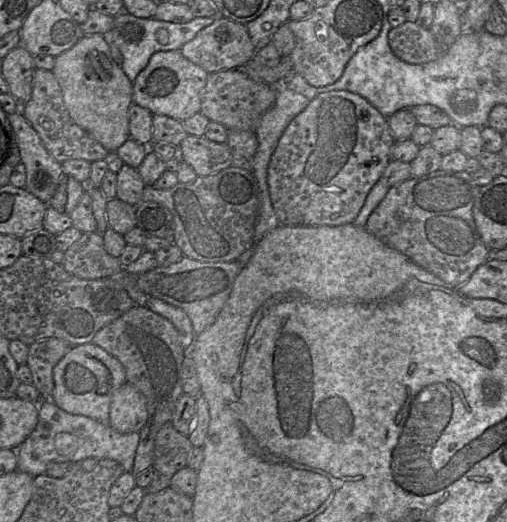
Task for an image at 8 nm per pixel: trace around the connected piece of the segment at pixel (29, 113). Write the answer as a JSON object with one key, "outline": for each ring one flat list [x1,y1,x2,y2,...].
{"outline":[[35,69,31,98,23,105,23,116,38,133,47,151,59,163,71,159,94,162,104,160,109,153,96,139,71,119,63,101,61,87,51,70]]}

